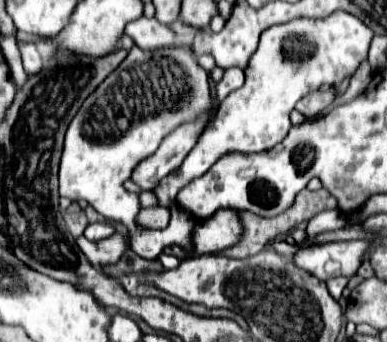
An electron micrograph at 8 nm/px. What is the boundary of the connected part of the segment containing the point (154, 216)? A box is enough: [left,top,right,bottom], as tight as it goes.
[137,206,169,228]

